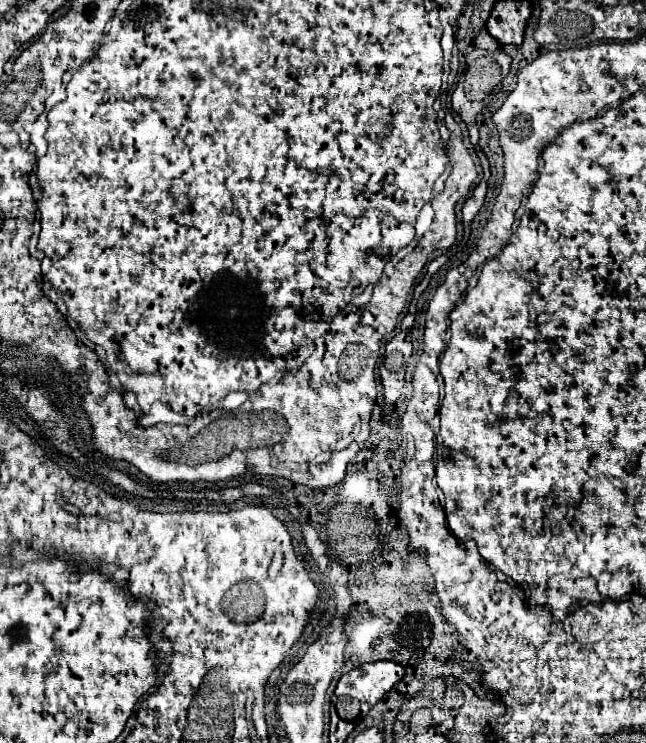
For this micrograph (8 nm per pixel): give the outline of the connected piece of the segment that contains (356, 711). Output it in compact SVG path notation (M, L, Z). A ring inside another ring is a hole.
M348 695L338 698L335 708L341 719L354 722L360 717L360 703Z

